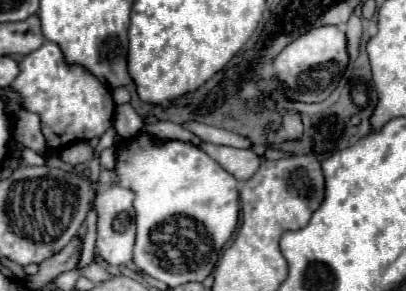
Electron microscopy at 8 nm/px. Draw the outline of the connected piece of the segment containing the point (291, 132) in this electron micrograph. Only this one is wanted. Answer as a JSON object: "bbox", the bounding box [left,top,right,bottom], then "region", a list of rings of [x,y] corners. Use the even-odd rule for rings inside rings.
{"bbox":[271,112,303,142],"region":[[[283,112],[283,128],[271,136],[273,142],[283,142],[283,140],[295,140],[301,138],[303,126],[299,120],[297,112]]]}

